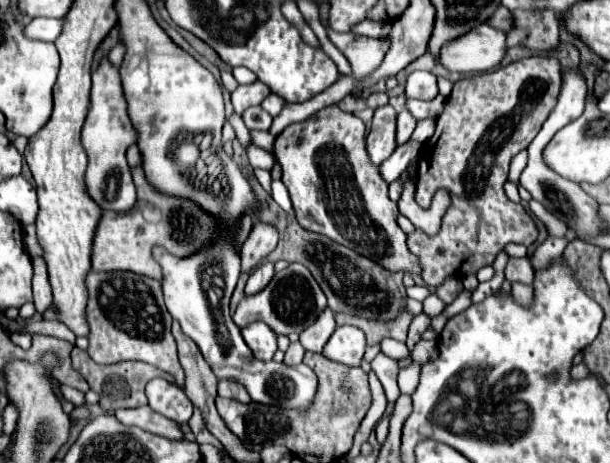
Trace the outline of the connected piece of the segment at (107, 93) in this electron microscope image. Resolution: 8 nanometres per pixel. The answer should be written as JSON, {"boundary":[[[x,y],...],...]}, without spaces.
{"boundary":[[[107,59],[101,61],[99,69],[93,73],[93,89],[89,99],[89,113],[85,121],[85,131],[81,135],[85,151],[89,157],[85,171],[85,191],[91,195],[101,209],[111,211],[129,211],[135,205],[137,193],[132,180],[129,165],[125,161],[125,151],[137,141],[137,131],[131,127],[127,115],[127,103],[121,89],[119,71],[111,67]]]}

